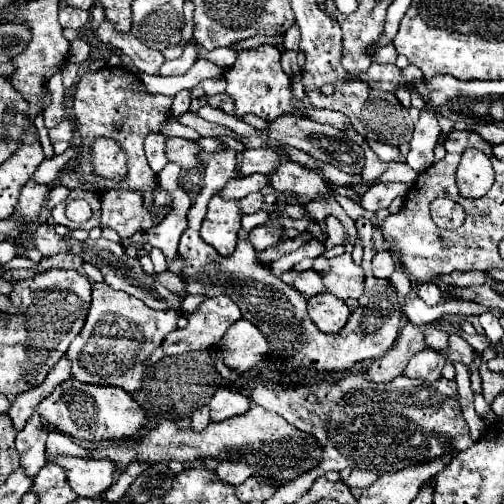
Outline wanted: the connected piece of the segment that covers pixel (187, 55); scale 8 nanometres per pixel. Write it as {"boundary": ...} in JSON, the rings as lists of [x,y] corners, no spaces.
{"boundary":[[[187,45],[187,47],[183,49],[183,55],[181,55],[179,59],[175,59],[175,61],[165,61],[165,63],[161,65],[159,77],[183,75],[183,73],[187,73],[187,71],[193,67],[195,59],[197,59],[197,51],[193,49],[193,45]]]}

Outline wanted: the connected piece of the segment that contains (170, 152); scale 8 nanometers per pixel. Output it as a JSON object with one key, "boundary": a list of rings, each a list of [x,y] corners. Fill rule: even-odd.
{"boundary":[[[167,139],[167,143],[165,143],[167,159],[179,163],[185,171],[199,165],[199,161],[197,161],[199,151],[201,149],[193,141],[187,141],[187,139]]]}

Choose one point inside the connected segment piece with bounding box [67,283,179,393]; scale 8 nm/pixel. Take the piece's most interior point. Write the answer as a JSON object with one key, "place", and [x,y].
{"place":[120,333]}

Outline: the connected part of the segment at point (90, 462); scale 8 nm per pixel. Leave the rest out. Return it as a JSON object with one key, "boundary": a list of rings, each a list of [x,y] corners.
{"boundary":[[[55,457],[57,465],[67,469],[67,481],[79,497],[99,497],[113,483],[117,465],[111,459],[83,459],[83,457]]]}

